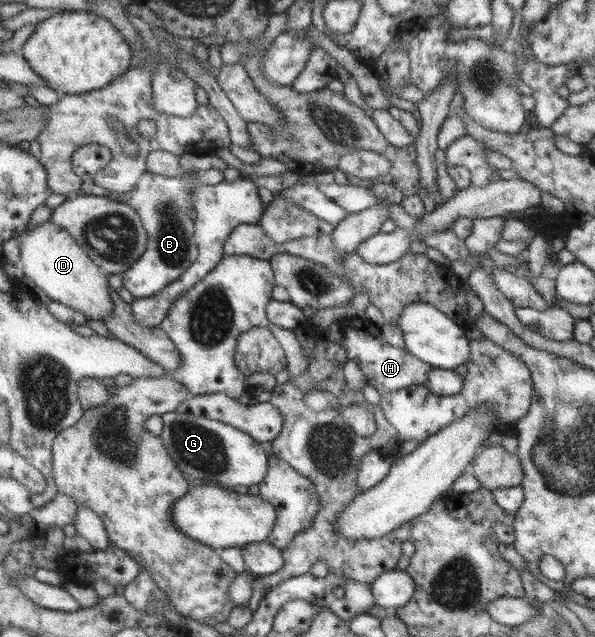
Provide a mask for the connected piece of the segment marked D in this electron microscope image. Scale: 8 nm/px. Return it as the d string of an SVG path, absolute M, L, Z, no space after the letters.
M48 220L23 231L20 237L21 259L18 265L23 268L24 276L31 278L51 300L83 312L89 320L103 321L103 317L112 312L108 276L101 272L67 230Z

